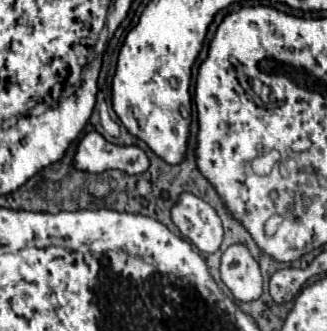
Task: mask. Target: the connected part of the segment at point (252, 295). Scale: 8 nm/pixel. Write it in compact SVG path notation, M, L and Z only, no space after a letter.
M231 245L221 255L221 281L229 287L237 301L249 303L261 297L263 279L257 261L245 245Z

